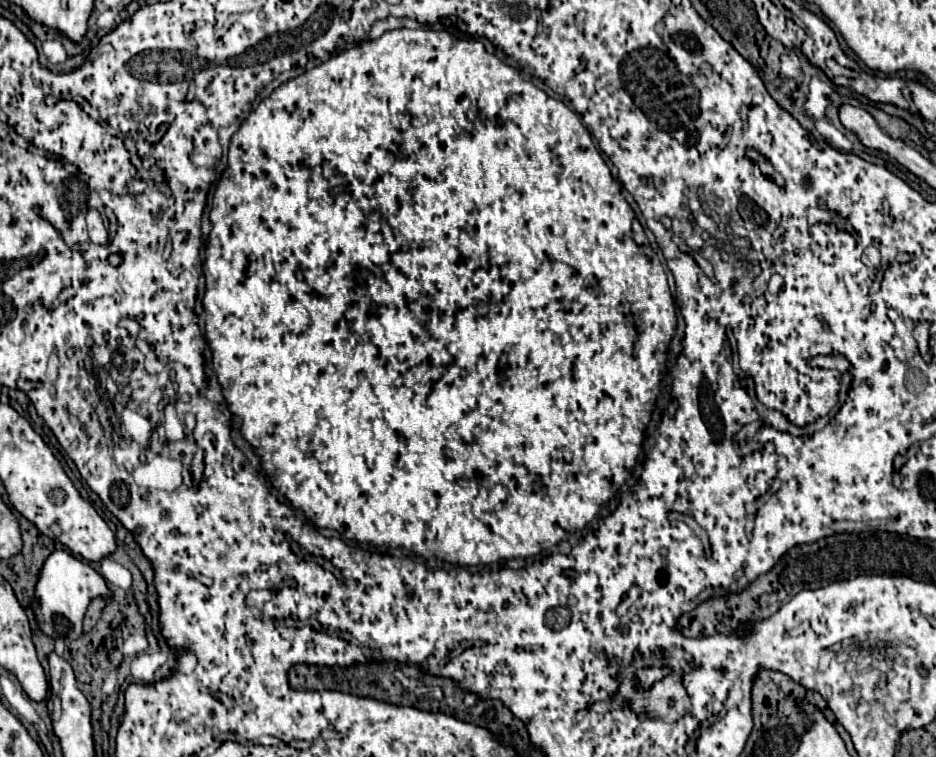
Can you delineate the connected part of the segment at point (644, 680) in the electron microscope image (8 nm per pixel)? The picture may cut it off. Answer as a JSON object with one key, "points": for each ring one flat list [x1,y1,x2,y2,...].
{"points":[[666,665,655,668,639,668,637,670,637,676,639,676,641,686,651,686,651,684,660,681,670,670,671,667]]}

